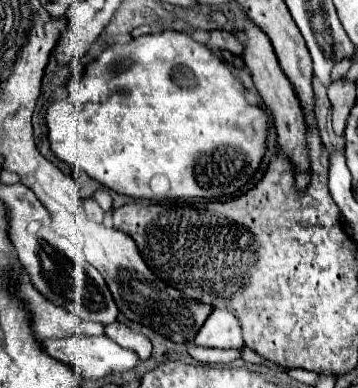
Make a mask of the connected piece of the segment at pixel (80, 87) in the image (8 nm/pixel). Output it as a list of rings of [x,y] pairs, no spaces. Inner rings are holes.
[[[164,30],[160,34],[146,34],[140,38],[134,38],[126,44],[114,44],[108,46],[94,62],[88,64],[86,74],[82,78],[69,78],[66,83],[67,96],[64,100],[56,100],[48,112],[46,112],[46,122],[48,122],[48,136],[50,136],[50,146],[52,152],[60,158],[66,160],[68,164],[74,164],[82,168],[90,178],[98,180],[102,186],[124,194],[132,198],[142,198],[142,200],[166,200],[166,198],[230,198],[234,196],[242,186],[250,182],[250,178],[258,172],[262,158],[266,154],[266,140],[268,140],[268,116],[264,114],[262,108],[248,104],[246,100],[246,90],[242,82],[228,70],[228,66],[204,44],[192,40],[188,34],[174,32],[174,30]]]

